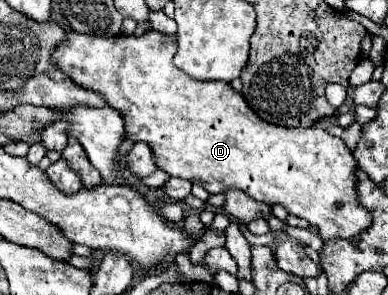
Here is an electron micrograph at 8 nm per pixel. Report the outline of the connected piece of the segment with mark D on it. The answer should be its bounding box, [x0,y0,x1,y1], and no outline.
[52,30,372,240]

